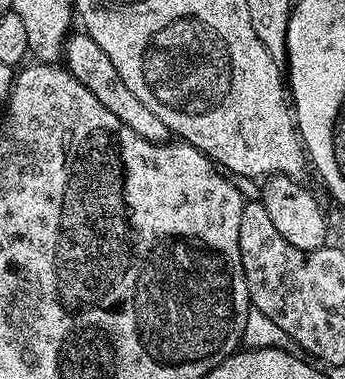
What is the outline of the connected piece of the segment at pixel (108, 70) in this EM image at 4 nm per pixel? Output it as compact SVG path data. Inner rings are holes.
M86 31L68 33L63 43L62 60L65 62L65 68L73 75L73 79L77 79L77 83L82 83L84 87L89 87L89 91L93 91L93 95L97 95L97 99L101 99L104 107L109 107L109 111L113 111L113 115L117 115L117 119L121 119L125 127L137 131L141 139L149 139L156 143L168 140L169 134L165 123L161 123L160 117L149 111L149 107L145 107L145 103L141 103L141 99L137 99L137 95L133 95L133 91L125 87L125 83L121 83L121 75L117 75L117 67L113 67L109 55L105 55L105 51L97 47L97 43Z

